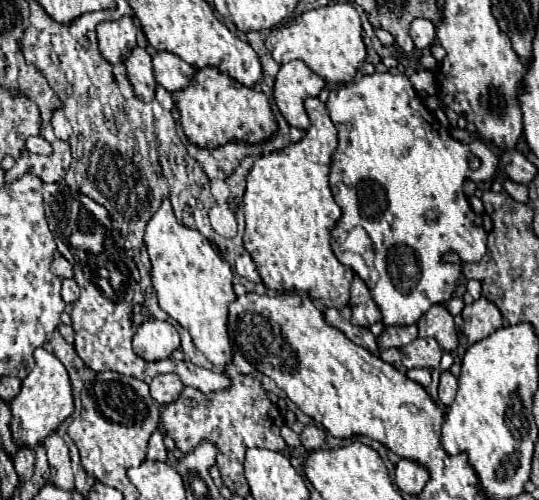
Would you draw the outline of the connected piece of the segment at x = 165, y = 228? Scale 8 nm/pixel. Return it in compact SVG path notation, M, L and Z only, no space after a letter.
M163 200L159 210L147 222L145 246L151 260L151 282L157 292L161 310L165 310L171 318L175 318L185 330L189 330L195 346L207 356L209 362L213 362L219 370L223 370L233 356L229 334L227 334L227 306L235 300L235 292L231 284L233 272L229 262L215 250L215 246L211 246L211 242L205 236L201 236L197 230L191 230L175 220L169 200Z

